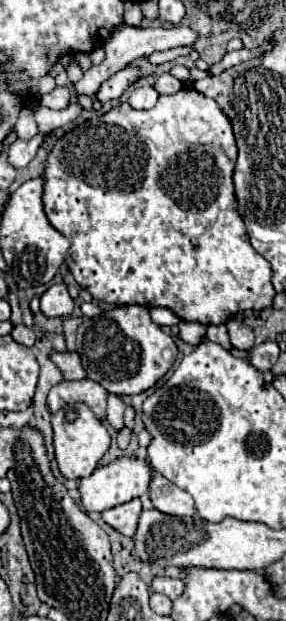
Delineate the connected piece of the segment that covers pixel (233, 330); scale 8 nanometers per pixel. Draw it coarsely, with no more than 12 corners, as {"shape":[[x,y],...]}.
{"shape":[[229,319],[227,329],[235,349],[253,349],[253,329],[239,319]]}

